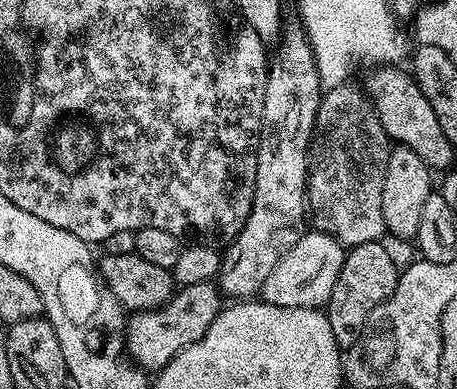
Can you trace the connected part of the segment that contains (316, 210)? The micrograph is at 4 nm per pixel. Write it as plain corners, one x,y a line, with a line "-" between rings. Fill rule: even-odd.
347,83
325,90
322,103
318,106
318,117
314,121
306,178
308,217
317,232
335,237
344,247
382,241
387,236
382,192
391,148
390,136
384,131
378,113
374,110
374,103
366,96
361,84

